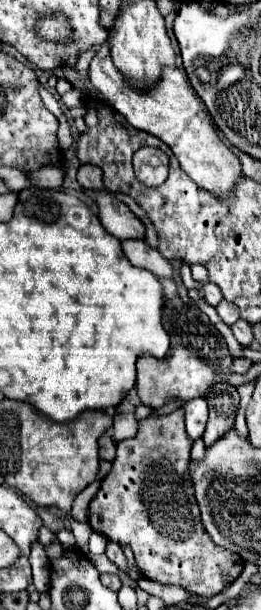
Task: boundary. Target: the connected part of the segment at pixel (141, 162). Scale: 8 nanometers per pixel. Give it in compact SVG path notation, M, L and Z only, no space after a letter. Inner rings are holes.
M141 147L133 155L133 169L137 179L147 187L159 187L167 179L169 159L161 149Z

